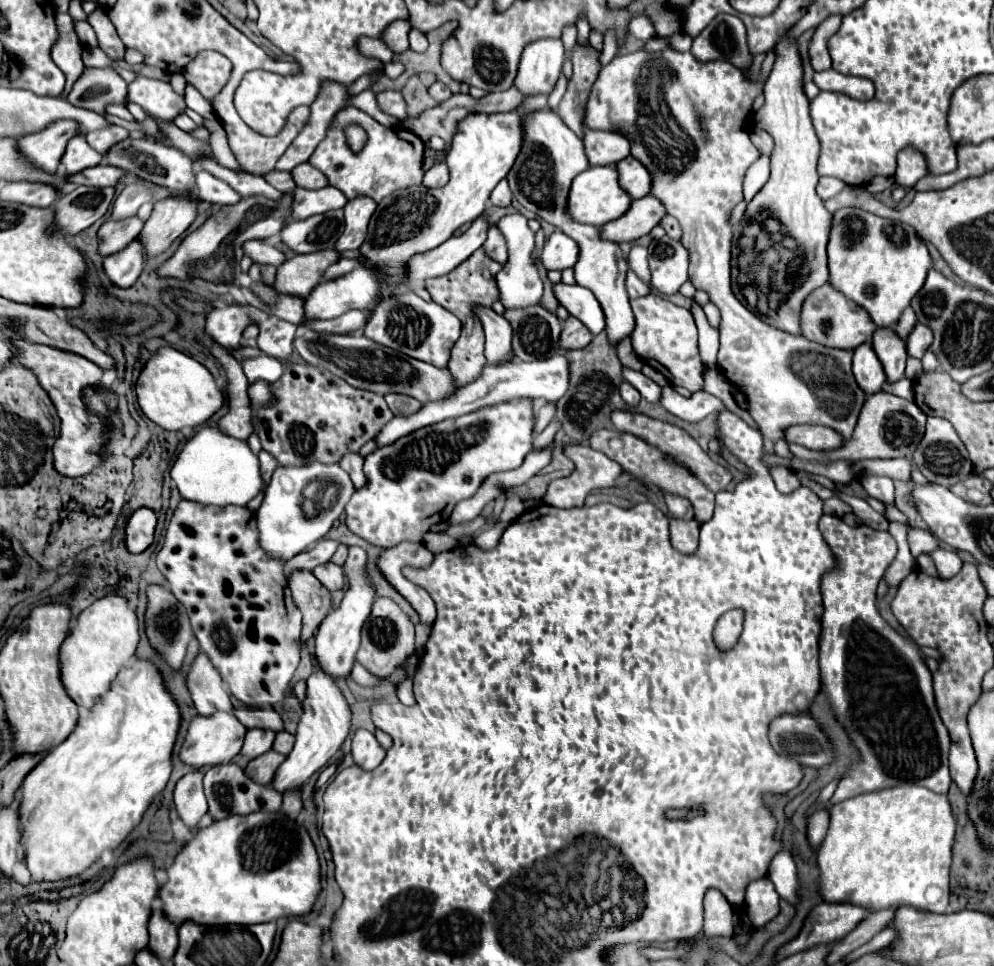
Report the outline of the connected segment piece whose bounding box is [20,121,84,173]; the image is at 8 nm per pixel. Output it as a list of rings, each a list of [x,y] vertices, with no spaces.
[[[56,121],[56,125],[48,125],[48,129],[20,139],[20,151],[36,167],[56,173],[68,141],[76,135],[84,135],[76,133],[76,121]]]

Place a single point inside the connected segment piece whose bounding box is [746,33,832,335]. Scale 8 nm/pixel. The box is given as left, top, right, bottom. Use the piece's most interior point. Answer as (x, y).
(786, 116)

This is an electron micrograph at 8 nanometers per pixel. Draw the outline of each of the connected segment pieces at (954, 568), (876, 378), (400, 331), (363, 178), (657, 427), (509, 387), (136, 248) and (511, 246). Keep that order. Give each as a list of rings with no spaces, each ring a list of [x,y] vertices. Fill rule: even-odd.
[[[936,549],[936,551],[930,551],[928,555],[932,557],[932,561],[934,561],[936,569],[938,569],[938,577],[942,577],[942,579],[952,579],[962,567],[960,557],[956,553],[952,553],[952,551]]]
[[[864,343],[854,351],[852,365],[854,365],[852,371],[854,371],[854,377],[860,385],[860,389],[866,395],[878,393],[886,381],[886,373],[884,373],[884,367],[880,365],[880,359],[876,357],[876,353],[872,349],[872,343]]]
[[[406,291],[398,297],[388,297],[374,307],[372,315],[366,319],[364,335],[380,345],[392,347],[408,357],[428,361],[430,365],[436,365],[440,369],[448,365],[450,351],[460,337],[460,319],[456,319],[456,315],[452,315],[438,303],[428,303],[416,293]]]
[[[346,107],[334,115],[334,121],[328,129],[326,139],[316,147],[316,153],[312,153],[310,157],[310,165],[320,169],[328,177],[330,185],[340,189],[348,199],[364,195],[378,203],[380,199],[384,199],[386,195],[398,189],[420,185],[424,177],[424,171],[422,171],[424,145],[420,137],[416,137],[412,131],[396,131],[396,129],[384,127],[364,111],[356,111],[356,121],[354,121],[354,109],[356,107]],[[348,123],[360,123],[368,133],[368,143],[360,153],[352,153],[346,145],[346,139],[342,133],[344,133],[344,125]]]
[[[616,409],[616,413],[612,413],[612,423],[618,431],[626,431],[626,433],[632,433],[632,435],[638,435],[642,437],[644,441],[652,443],[654,447],[658,447],[660,451],[668,453],[670,459],[676,459],[676,461],[684,461],[688,469],[692,469],[692,473],[696,473],[696,477],[700,481],[704,481],[714,493],[718,491],[724,491],[728,487],[728,483],[732,481],[732,471],[728,467],[724,467],[722,463],[718,463],[714,457],[710,457],[706,451],[702,451],[702,447],[680,427],[676,425],[670,425],[670,423],[664,423],[664,421],[658,421],[658,419],[652,419],[648,415],[642,415],[642,413],[632,413],[632,411],[622,411],[622,409]]]
[[[560,353],[550,359],[540,359],[540,361],[532,361],[532,363],[514,359],[504,365],[486,365],[478,379],[456,389],[452,395],[448,395],[440,401],[424,403],[420,407],[420,411],[416,411],[408,417],[392,417],[392,421],[388,421],[388,425],[384,425],[384,429],[380,429],[378,437],[374,437],[374,441],[378,447],[392,445],[392,441],[398,441],[400,437],[404,437],[408,433],[414,433],[416,429],[422,429],[422,427],[428,427],[428,425],[434,425],[434,423],[440,423],[446,419],[454,419],[454,417],[472,413],[482,407],[506,403],[506,401],[510,401],[510,403],[532,401],[534,407],[540,407],[544,401],[558,401],[566,393],[566,389],[568,389],[568,361]]]
[[[136,239],[122,251],[108,255],[104,259],[104,271],[116,285],[130,287],[142,273],[144,263],[146,263],[146,249],[140,243],[140,239]]]
[[[520,213],[506,215],[504,219],[500,219],[498,229],[504,233],[504,237],[508,241],[508,261],[502,267],[502,271],[496,275],[496,283],[498,283],[498,289],[500,289],[500,301],[504,303],[506,309],[538,305],[544,285],[542,285],[542,279],[540,279],[536,259],[532,257],[532,251],[534,251],[534,245],[536,245],[534,231],[528,227],[526,217],[520,215]]]

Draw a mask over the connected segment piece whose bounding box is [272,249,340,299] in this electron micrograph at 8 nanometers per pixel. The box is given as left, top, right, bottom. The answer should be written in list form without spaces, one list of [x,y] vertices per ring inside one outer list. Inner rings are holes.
[[[334,249],[308,253],[308,255],[294,255],[284,265],[278,267],[276,281],[272,287],[282,295],[304,299],[320,283],[326,267],[336,263],[338,259],[340,259],[340,253]]]

